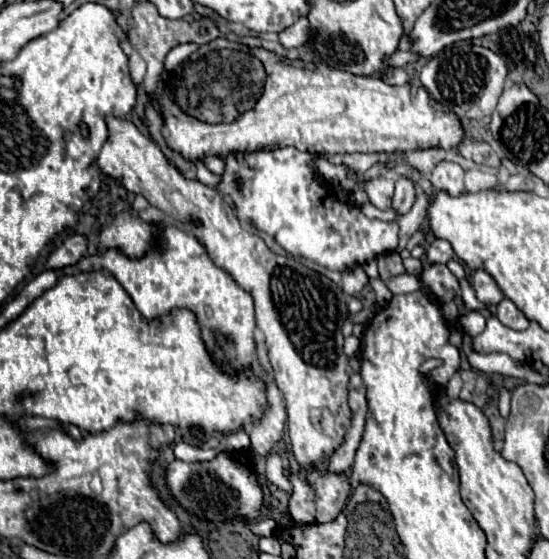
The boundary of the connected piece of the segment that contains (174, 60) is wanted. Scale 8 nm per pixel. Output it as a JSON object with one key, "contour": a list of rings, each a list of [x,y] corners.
{"contour":[[[177,46],[175,50],[171,50],[171,54],[167,54],[167,58],[165,58],[165,72],[173,72],[195,50],[197,50],[197,46]]]}

